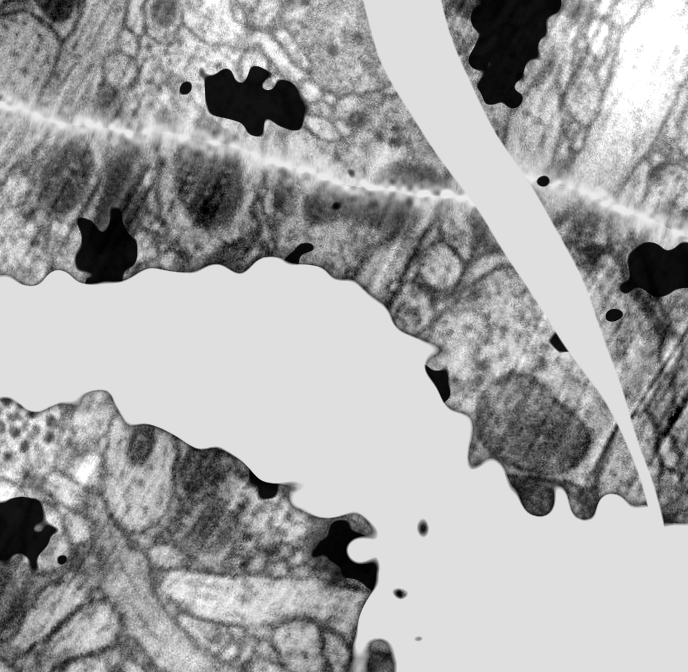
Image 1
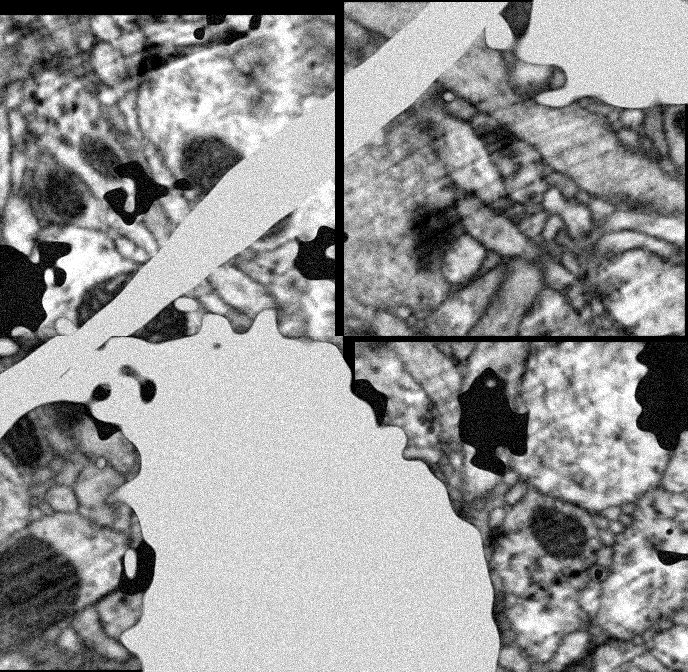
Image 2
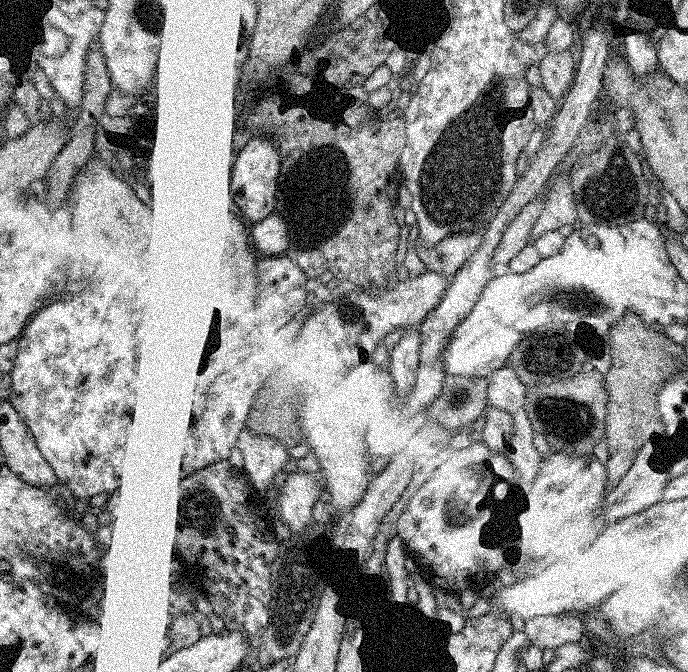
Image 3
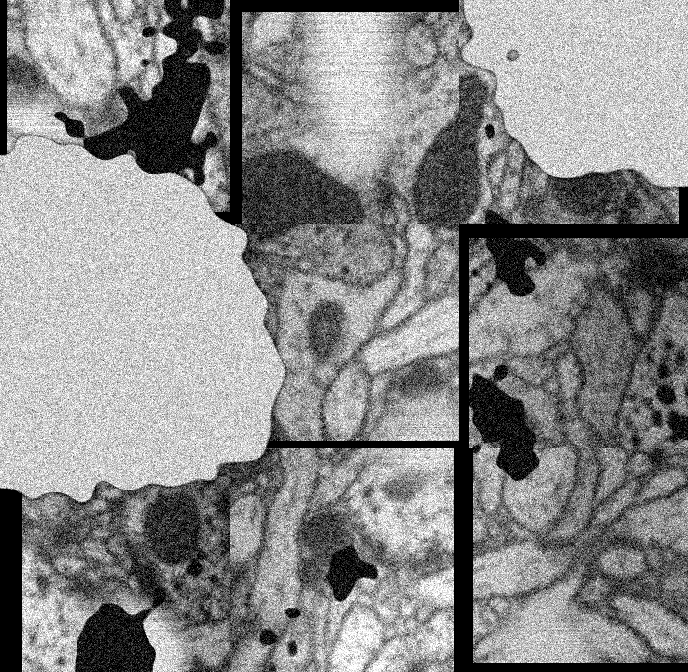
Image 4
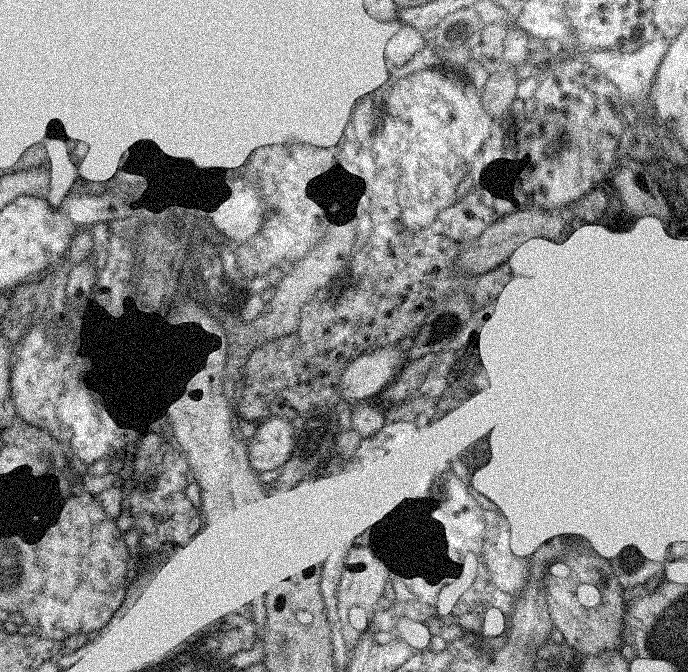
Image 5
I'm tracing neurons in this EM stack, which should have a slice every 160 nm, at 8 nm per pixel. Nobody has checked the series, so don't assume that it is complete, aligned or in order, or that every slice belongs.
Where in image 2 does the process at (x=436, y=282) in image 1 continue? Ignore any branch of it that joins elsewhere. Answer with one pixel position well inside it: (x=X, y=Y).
(x=464, y=257)

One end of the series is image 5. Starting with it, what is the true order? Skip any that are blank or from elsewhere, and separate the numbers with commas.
5, 2, 3, 4, 1

